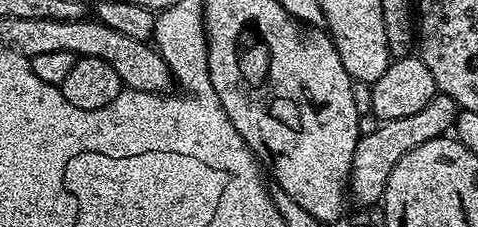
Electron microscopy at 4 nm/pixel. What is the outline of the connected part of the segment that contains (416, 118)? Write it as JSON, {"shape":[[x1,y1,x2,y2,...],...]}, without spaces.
{"shape":[[436,92,433,100,417,115,405,115,405,119,382,122,372,133,364,132,359,138,349,178,349,197,359,205,378,206,383,199,383,192,389,183,389,175,393,175,393,167,413,147,421,143,429,143,429,139,444,136,454,126,457,116,457,106,453,98,441,92]]}

